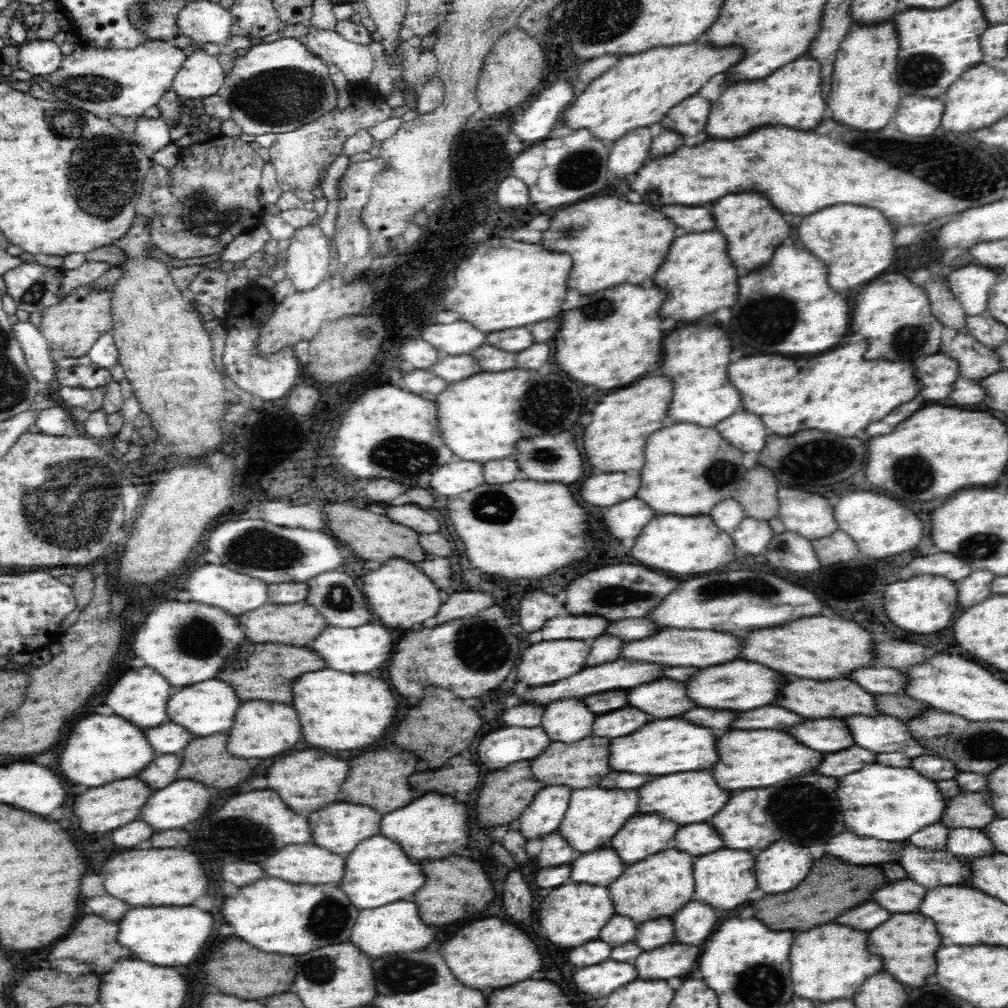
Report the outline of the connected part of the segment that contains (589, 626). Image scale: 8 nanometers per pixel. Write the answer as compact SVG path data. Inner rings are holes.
M558 616L554 620L548 620L540 632L544 641L552 640L568 640L568 638L576 638L576 640L584 640L584 638L598 638L604 635L608 628L608 620L604 620L604 616Z

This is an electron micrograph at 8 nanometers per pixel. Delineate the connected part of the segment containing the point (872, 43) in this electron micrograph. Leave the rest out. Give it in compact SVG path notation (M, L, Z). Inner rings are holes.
M892 20L872 26L852 23L836 54L834 84L832 92L828 94L828 106L834 120L858 130L880 130L894 118L894 112L901 100L896 73L898 50L900 40Z

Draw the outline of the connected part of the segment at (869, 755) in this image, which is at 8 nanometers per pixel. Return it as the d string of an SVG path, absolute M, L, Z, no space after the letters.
M855 744L852 748L840 750L836 754L826 754L824 762L818 768L818 774L838 778L838 776L846 776L846 774L858 772L866 764L874 763L876 763L876 752Z

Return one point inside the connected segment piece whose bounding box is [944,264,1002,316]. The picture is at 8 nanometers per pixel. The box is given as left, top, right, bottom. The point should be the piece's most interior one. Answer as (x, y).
(971, 285)

